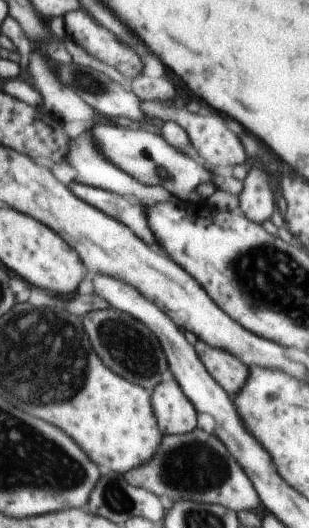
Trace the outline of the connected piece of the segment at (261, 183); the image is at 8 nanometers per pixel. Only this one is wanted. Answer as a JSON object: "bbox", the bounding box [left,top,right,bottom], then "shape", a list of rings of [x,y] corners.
{"bbox":[237,167,275,224],"shape":[[[247,167],[246,171],[241,181],[241,191],[237,193],[238,212],[247,219],[261,224],[275,211],[275,203],[267,183],[269,175],[265,175],[262,169],[256,167]]]}

